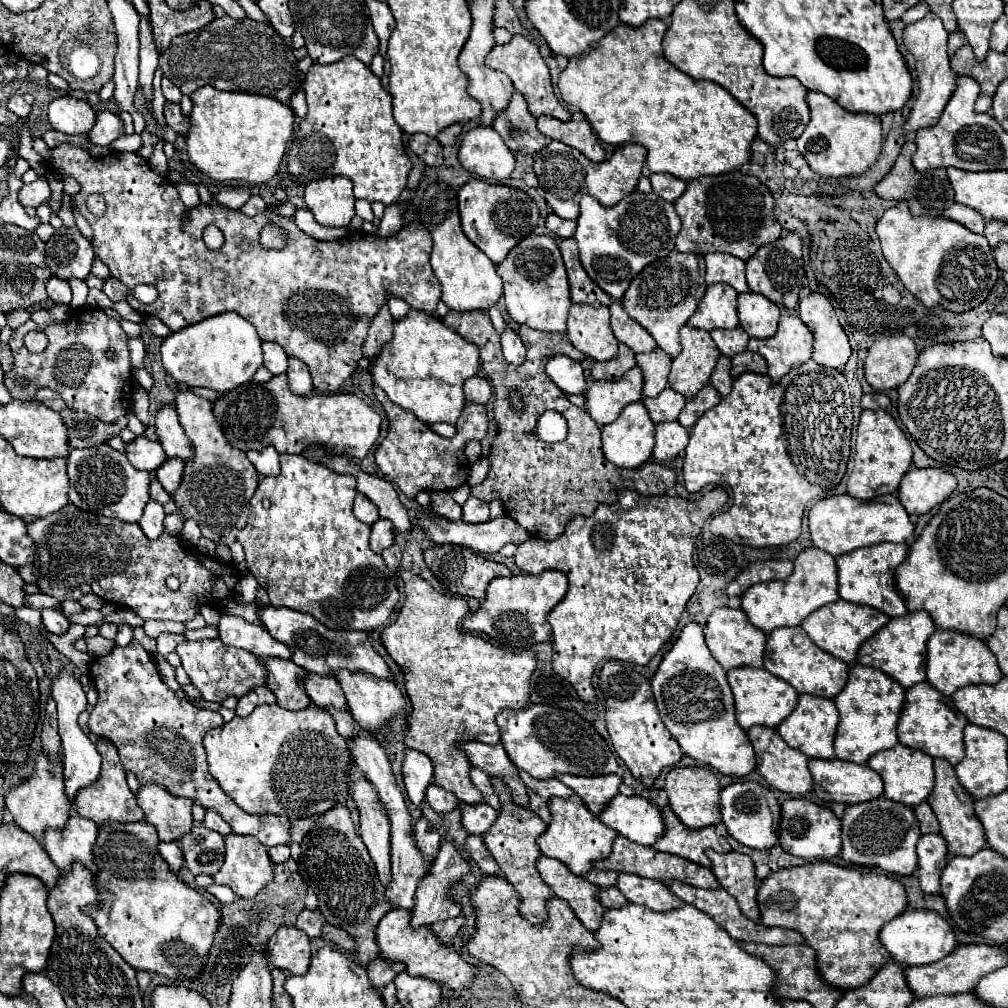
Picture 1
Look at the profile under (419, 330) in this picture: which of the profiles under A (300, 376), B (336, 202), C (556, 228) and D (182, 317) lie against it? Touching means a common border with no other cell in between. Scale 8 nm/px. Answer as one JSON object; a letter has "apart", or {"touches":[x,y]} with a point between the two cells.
{"A":"apart","B":"apart","C":"apart","D":{"touches":[421,310]}}

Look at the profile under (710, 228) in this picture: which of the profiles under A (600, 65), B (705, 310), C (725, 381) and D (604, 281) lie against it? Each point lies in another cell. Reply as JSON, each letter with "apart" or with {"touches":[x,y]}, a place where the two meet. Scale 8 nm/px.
{"A":{"touches":[713,174]},"B":"apart","C":"apart","D":{"touches":[680,225]}}

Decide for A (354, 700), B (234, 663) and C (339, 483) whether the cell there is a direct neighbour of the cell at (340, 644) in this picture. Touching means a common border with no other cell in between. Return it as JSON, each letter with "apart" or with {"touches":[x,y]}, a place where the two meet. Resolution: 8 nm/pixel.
{"A":{"touches":[361,672]},"B":"apart","C":{"touches":[315,618]}}

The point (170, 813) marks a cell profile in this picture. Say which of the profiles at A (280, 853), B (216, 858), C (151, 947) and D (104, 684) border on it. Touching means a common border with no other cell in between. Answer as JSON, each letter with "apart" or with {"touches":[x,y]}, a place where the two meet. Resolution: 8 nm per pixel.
{"A":"apart","B":{"touches":[189,832]},"C":{"touches":[154,828]},"D":{"touches":[169,792]}}

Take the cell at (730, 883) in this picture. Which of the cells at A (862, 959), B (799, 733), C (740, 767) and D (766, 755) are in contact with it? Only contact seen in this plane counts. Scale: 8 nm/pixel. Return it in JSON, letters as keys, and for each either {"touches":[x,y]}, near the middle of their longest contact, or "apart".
{"A":{"touches":[757,902]},"B":"apart","C":"apart","D":"apart"}

